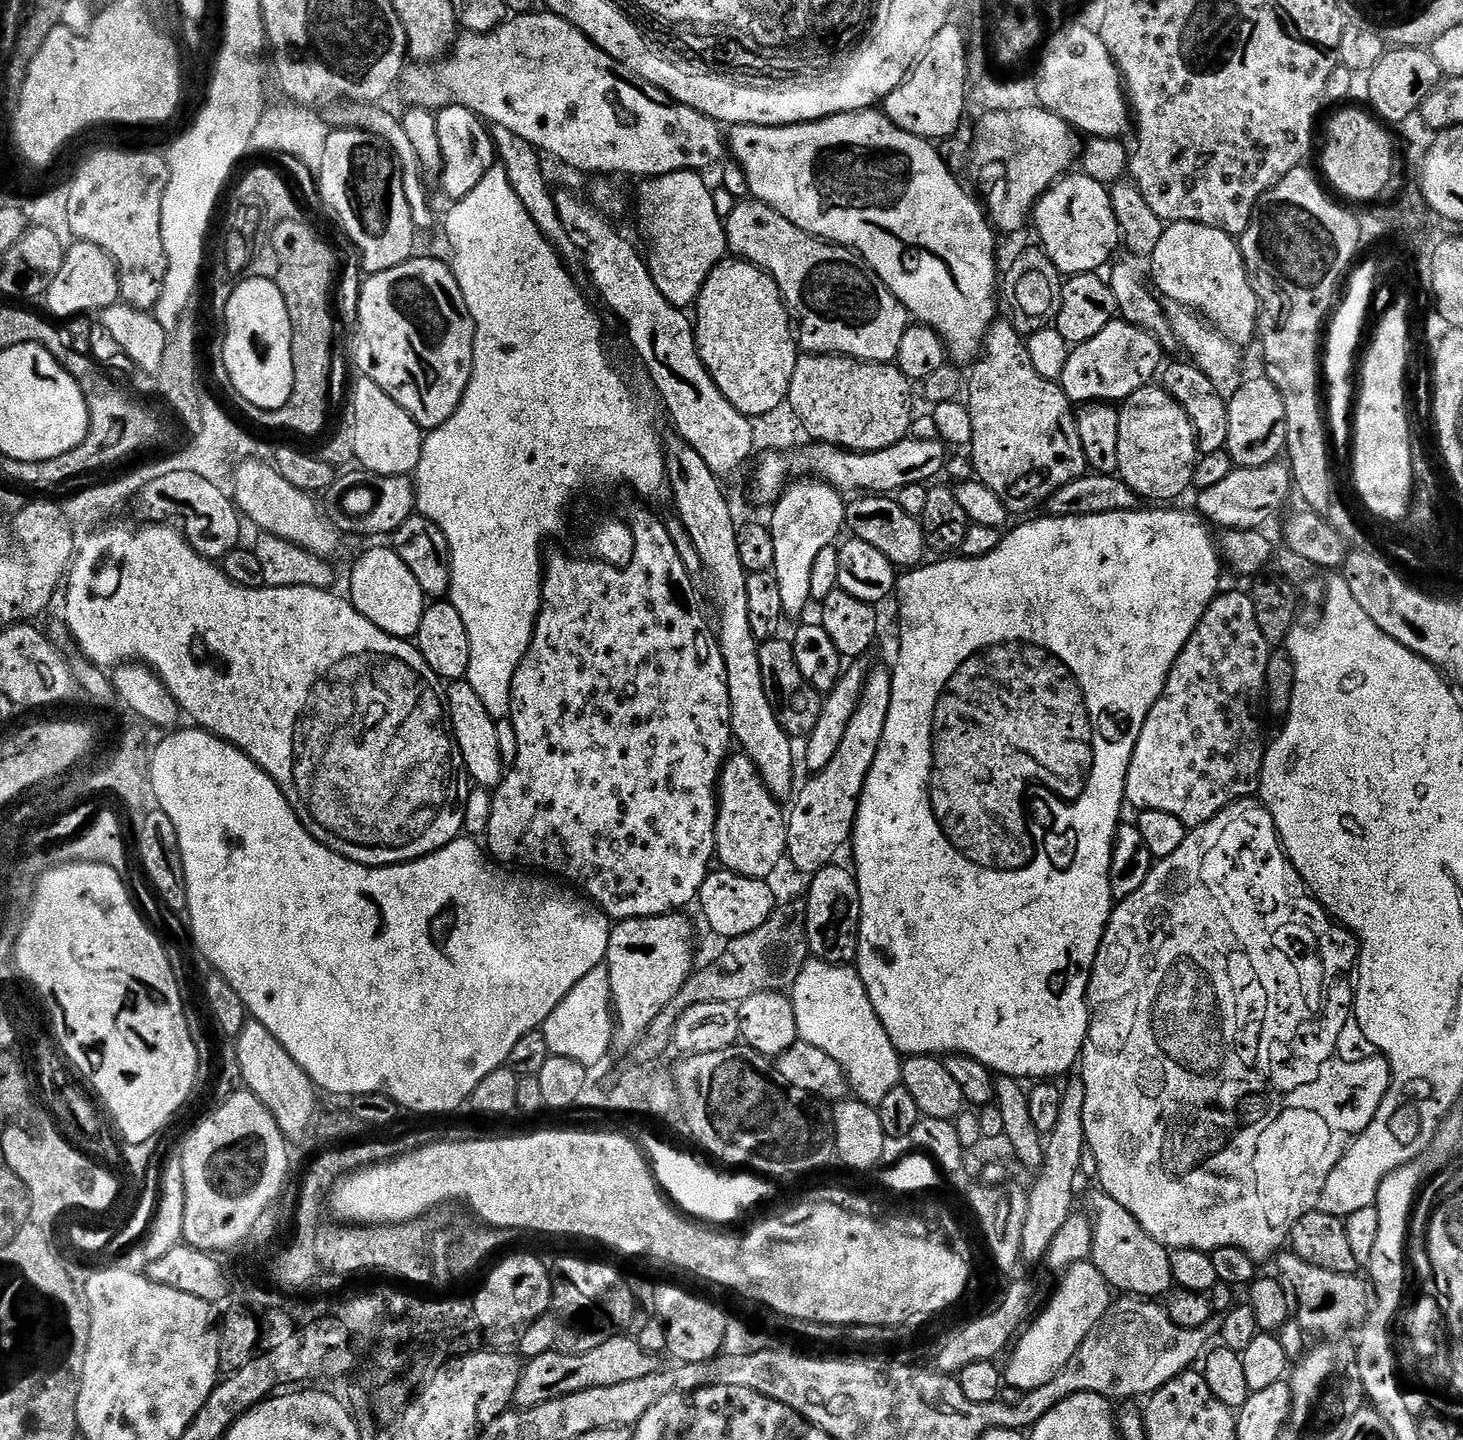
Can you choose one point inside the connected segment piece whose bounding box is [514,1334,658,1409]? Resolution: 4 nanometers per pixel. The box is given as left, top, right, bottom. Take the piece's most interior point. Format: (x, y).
(557, 1374)

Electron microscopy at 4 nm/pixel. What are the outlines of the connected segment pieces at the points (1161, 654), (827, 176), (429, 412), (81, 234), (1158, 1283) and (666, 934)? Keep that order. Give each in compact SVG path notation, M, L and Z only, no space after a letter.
M1139 506L1139 507L1137 507L1137 508L1134 508L1134 509L1128 509L1128 510L1117 510L1117 512L1116 512L1116 513L1106 513L1106 514L1090 514L1090 515L1089 515L1089 516L1086 516L1086 517L1072 517L1072 516L1070 516L1070 517L1064 517L1064 516L1053 516L1053 515L1051 515L1051 514L1040 514L1040 515L1044 515L1044 516L1040 516L1040 515L1037 515L1037 516L1036 516L1036 517L1035 517L1035 518L1028 518L1028 519L1025 519L1025 520L1028 520L1028 521L1026 521L1026 522L1025 522L1025 524L1020 524L1020 525L1018 525L1018 526L1017 526L1017 528L1016 528L1016 529L1014 529L1014 528L1015 528L1015 527L1013 527L1013 528L1012 528L1012 529L1011 529L1011 530L1008 530L1008 531L1005 531L1005 532L1004 532L1004 533L1003 533L1003 535L1001 535L1001 537L1000 537L1000 541L999 541L999 542L998 542L998 546L997 546L997 547L996 547L996 548L995 548L995 549L994 549L994 550L990 550L990 554L986 554L986 555L985 555L985 556L983 556L983 557L982 557L982 558L940 558L940 559L937 559L937 560L940 560L940 561L938 561L938 562L937 562L937 564L928 564L928 563L925 563L925 564L924 564L924 565L923 565L923 566L917 566L917 567L915 567L915 568L913 568L913 569L911 569L911 570L904 570L904 571L901 571L901 572L900 572L900 573L899 573L899 576L898 576L898 579L897 579L897 582L896 582L896 591L895 591L895 593L894 593L894 600L897 600L897 602L898 602L898 603L900 603L900 653L898 653L898 654L897 654L897 656L896 656L896 664L895 664L895 663L894 663L894 667L893 667L893 668L892 668L892 701L891 701L891 702L890 702L890 714L889 714L889 715L888 715L888 717L887 717L887 718L886 718L886 730L885 730L885 731L884 731L884 733L883 733L883 734L882 734L882 746L878 746L878 754L877 754L877 755L876 755L876 757L875 757L875 758L874 758L874 766L870 766L870 774L869 774L869 775L868 775L868 777L867 777L867 778L866 778L866 782L865 782L865 783L864 783L864 789L863 789L863 790L862 790L862 794L861 794L861 795L860 795L860 805L859 805L859 806L858 806L858 814L857 814L857 815L856 815L856 824L855 824L855 826L853 826L853 827L852 827L852 839L851 839L851 841L850 841L850 849L851 849L851 848L852 848L852 860L853 860L853 862L854 862L854 863L856 863L856 868L855 868L855 867L854 867L854 875L855 875L855 878L856 878L856 881L857 881L857 882L858 882L858 894L859 894L859 895L860 895L860 945L859 945L859 946L858 946L858 954L857 954L857 955L856 955L856 959L855 959L855 961L854 961L854 967L855 967L855 969L856 969L856 971L857 971L857 972L859 972L859 973L860 973L860 977L861 977L861 978L862 978L862 982L863 982L863 983L864 983L864 985L865 985L865 986L866 986L866 994L870 994L870 1006L874 1006L874 1014L878 1014L878 1018L879 1018L879 1019L880 1019L880 1021L881 1021L881 1022L882 1022L882 1026L883 1026L883 1027L884 1027L884 1029L885 1029L885 1030L886 1030L886 1034L887 1034L887 1035L888 1035L888 1037L889 1037L889 1038L890 1038L890 1042L891 1042L891 1043L892 1043L892 1044L893 1044L893 1046L895 1046L895 1048L896 1048L896 1050L897 1050L897 1052L899 1052L899 1053L900 1053L900 1055L901 1055L901 1057L904 1057L904 1058L907 1058L907 1057L910 1057L910 1056L934 1056L934 1057L937 1057L937 1058L944 1058L944 1057L947 1057L947 1056L948 1056L948 1055L949 1055L949 1054L955 1054L955 1055L958 1055L958 1056L969 1056L969 1057L970 1057L970 1058L974 1058L974 1059L975 1059L975 1060L977 1060L977 1061L978 1061L978 1062L982 1062L982 1066L986 1066L986 1067L987 1067L987 1068L988 1068L988 1069L989 1069L989 1070L990 1070L990 1071L991 1071L991 1072L992 1072L992 1073L994 1073L994 1074L999 1074L999 1075L1002 1075L1002 1076L1014 1076L1014 1077L1017 1077L1017 1078L1025 1078L1025 1077L1024 1077L1024 1076L1029 1076L1029 1078L1030 1078L1030 1079L1029 1079L1029 1081L1032 1081L1032 1082L1044 1082L1044 1081L1047 1081L1047 1080L1048 1080L1048 1079L1049 1079L1049 1078L1056 1078L1056 1077L1052 1077L1052 1076L1060 1076L1060 1075L1062 1075L1062 1074L1063 1074L1063 1072L1066 1072L1066 1073L1065 1073L1065 1074L1068 1074L1068 1073L1071 1073L1071 1072L1072 1072L1072 1071L1073 1071L1073 1069L1075 1069L1075 1068L1076 1068L1076 1067L1077 1067L1077 1064L1078 1064L1078 1061L1079 1061L1079 1059L1080 1059L1080 1057L1081 1057L1081 1055L1082 1055L1082 1053L1083 1053L1083 1051L1084 1051L1084 1040L1085 1040L1085 1038L1087 1038L1087 1037L1088 1037L1088 1021L1089 1021L1089 1019L1090 1019L1090 1009L1089 1009L1089 1006L1088 1006L1088 983L1089 983L1089 982L1090 982L1090 978L1091 978L1091 977L1092 977L1092 967L1093 967L1093 966L1094 966L1094 958L1095 958L1095 957L1096 957L1096 955L1097 955L1097 954L1098 954L1098 950L1099 950L1099 949L1100 949L1100 943L1101 943L1101 942L1102 942L1102 938L1103 938L1103 937L1104 937L1104 931L1105 931L1105 930L1106 930L1106 926L1107 926L1107 925L1108 925L1108 919L1109 919L1109 918L1110 918L1110 917L1112 917L1112 909L1113 909L1113 907L1114 907L1114 899L1113 899L1113 897L1112 897L1112 894L1111 894L1111 884L1110 884L1110 872L1111 872L1111 854L1112 854L1112 847L1113 847L1113 846L1114 846L1114 844L1115 844L1115 836L1116 836L1116 830L1117 830L1117 828L1119 828L1119 827L1120 827L1120 825L1121 825L1121 823L1122 823L1122 817L1120 817L1120 811L1122 811L1122 810L1123 810L1123 808L1126 808L1126 801L1125 801L1125 799L1124 799L1124 791L1125 791L1125 790L1126 790L1126 774L1127 774L1127 773L1128 773L1128 767L1129 767L1129 766L1130 766L1130 758L1131 758L1131 757L1132 757L1132 755L1133 755L1133 754L1134 754L1134 746L1135 746L1135 745L1136 745L1136 743L1137 743L1137 742L1138 742L1138 734L1142 734L1142 726L1143 726L1143 725L1144 725L1144 723L1145 723L1145 722L1146 722L1146 718L1147 718L1147 717L1148 717L1148 715L1149 715L1149 714L1150 714L1150 710L1151 710L1151 709L1152 709L1152 707L1153 707L1153 706L1154 706L1154 702L1158 702L1158 698L1159 698L1159 697L1160 697L1160 695L1161 695L1161 694L1162 694L1162 690L1163 690L1163 689L1164 689L1164 687L1165 687L1165 686L1166 686L1166 682L1167 682L1167 681L1168 681L1168 675L1169 675L1169 674L1170 674L1170 670L1171 670L1171 669L1172 669L1172 667L1173 667L1173 666L1174 666L1174 662L1175 662L1175 661L1176 661L1176 659L1177 659L1177 658L1178 658L1178 654L1182 654L1182 650L1183 650L1183 649L1184 649L1184 647L1185 647L1185 646L1186 646L1186 642L1187 642L1187 641L1188 641L1188 639L1189 639L1189 638L1190 638L1190 634L1194 634L1194 630L1195 630L1195 629L1196 629L1196 627L1197 627L1197 626L1198 626L1198 622L1199 622L1199 621L1200 621L1200 619L1201 619L1201 618L1202 618L1202 614L1206 614L1206 610L1207 610L1207 609L1208 609L1208 607L1209 607L1209 606L1211 606L1211 604L1212 604L1212 601L1213 601L1213 600L1215 600L1215 599L1216 599L1216 597L1217 597L1217 595L1218 595L1218 593L1219 593L1219 592L1220 592L1220 591L1221 591L1221 588L1222 588L1222 585L1220 585L1220 568L1221 568L1221 569L1222 569L1222 557L1221 557L1221 554L1220 554L1220 550L1219 550L1219 547L1218 547L1218 540L1217 540L1217 537L1216 537L1216 536L1215 536L1215 535L1214 535L1214 536L1213 536L1213 537L1212 537L1212 532L1213 532L1213 529L1212 529L1212 528L1211 528L1211 527L1209 527L1209 525L1208 525L1208 524L1207 524L1207 523L1206 523L1206 521L1205 521L1205 519L1204 519L1204 517L1203 517L1203 516L1201 516L1201 515L1199 515L1199 514L1197 514L1197 513L1196 513L1196 512L1195 512L1195 511L1192 511L1192 510L1189 510L1189 512L1187 512L1187 510L1186 510L1186 509L1184 509L1184 508L1176 508L1176 507L1180 507L1180 506Z
M865 110L834 114L805 124L787 124L786 126L733 124L727 129L726 144L731 155L732 152L736 155L733 156L735 163L742 165L746 170L748 190L755 199L762 204L770 205L778 214L782 214L782 218L794 222L794 226L798 226L804 232L809 232L811 236L852 249L857 256L863 258L876 271L878 278L888 287L890 294L894 294L894 298L898 298L898 302L902 302L902 306L913 321L925 324L928 328L933 328L939 336L943 336L948 355L953 361L956 359L958 363L967 365L983 349L984 338L988 335L992 323L998 319L998 312L996 312L996 300L998 304L997 233L994 231L985 209L978 203L977 197L975 195L972 197L956 181L959 180L957 173L947 168L946 162L940 157L937 145L933 141L923 140L914 134L906 134L906 130L898 130L898 126L894 126L894 122L890 122L890 118L886 118L883 111Z
M424 256L421 260L413 258L402 262L402 266L394 266L394 270L368 276L365 281L364 289L360 292L360 341L356 344L356 364L360 367L359 375L378 382L378 386L382 386L382 390L386 390L386 394L390 394L390 398L394 398L394 402L398 402L398 406L402 406L402 410L406 410L406 414L410 414L410 418L414 418L414 422L419 424L421 429L431 430L442 426L452 417L454 410L458 410L472 377L474 362L476 323L466 306L466 298L462 298L462 290L458 286L456 275L445 261L443 264L440 260L431 260L430 257Z
M104 148L76 172L67 185L69 224L76 240L85 240L110 254L120 279L120 300L131 308L155 309L162 298L168 269L162 242L162 198L168 185L168 162L156 152Z
M1096 1190L1096 1193L1089 1198L1088 1208L1094 1234L1090 1261L1101 1272L1109 1287L1117 1293L1120 1291L1120 1294L1127 1294L1129 1297L1135 1298L1160 1298L1171 1292L1174 1285L1170 1274L1169 1249L1154 1238L1150 1238L1150 1234L1146 1234L1146 1230L1142 1230L1142 1226L1134 1218L1134 1214L1130 1214L1130 1210L1126 1210L1126 1206L1118 1206L1118 1202L1114 1202L1114 1198L1110 1198L1103 1190Z
M684 914L621 920L613 927L606 967L610 974L614 1009L612 1047L617 1053L631 1052L646 1034L650 1022L662 1014L666 1002L670 1002L670 998L674 998L674 994L678 994L678 990L682 990L682 986L690 979L697 963L695 960L692 924Z

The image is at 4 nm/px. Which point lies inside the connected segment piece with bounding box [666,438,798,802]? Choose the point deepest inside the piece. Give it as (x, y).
(701, 504)

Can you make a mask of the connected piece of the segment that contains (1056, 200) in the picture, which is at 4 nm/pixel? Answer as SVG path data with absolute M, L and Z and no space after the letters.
M1072 175L1057 180L1037 200L1034 209L1034 224L1036 220L1036 232L1040 235L1039 247L1052 259L1056 269L1068 278L1084 272L1099 273L1100 267L1113 259L1111 256L1116 247L1119 249L1122 244L1118 218L1114 218L1111 191L1094 178Z

